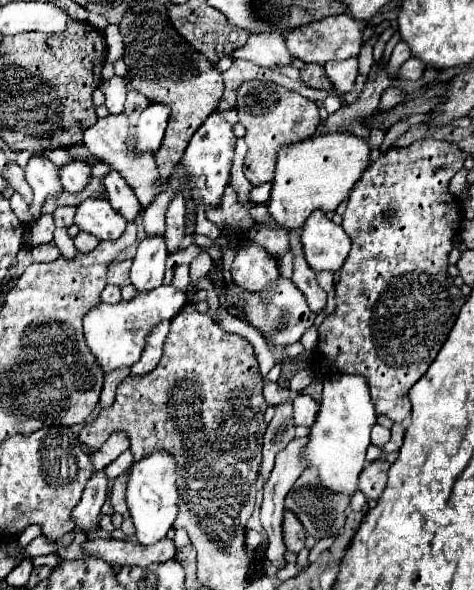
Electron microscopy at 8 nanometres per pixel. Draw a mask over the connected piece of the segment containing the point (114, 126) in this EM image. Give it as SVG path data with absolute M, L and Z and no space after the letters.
M124 113L120 115L108 115L104 119L98 119L96 125L92 125L90 129L84 131L84 145L90 149L92 155L96 155L98 159L110 163L124 179L126 183L134 189L138 201L142 203L142 207L148 207L164 189L166 189L166 181L162 185L158 185L158 167L154 161L154 153L136 153L134 145L130 143L130 135L128 135L128 117Z

